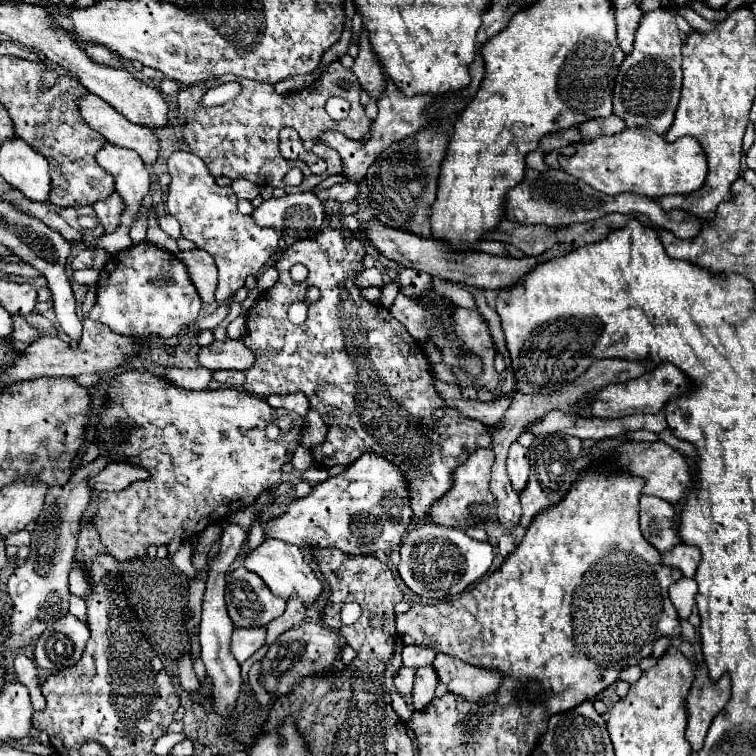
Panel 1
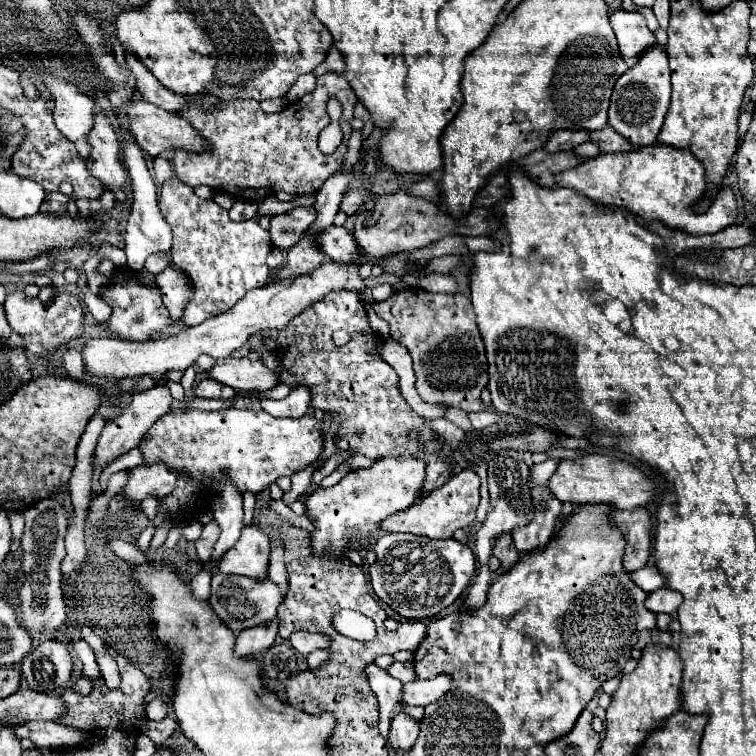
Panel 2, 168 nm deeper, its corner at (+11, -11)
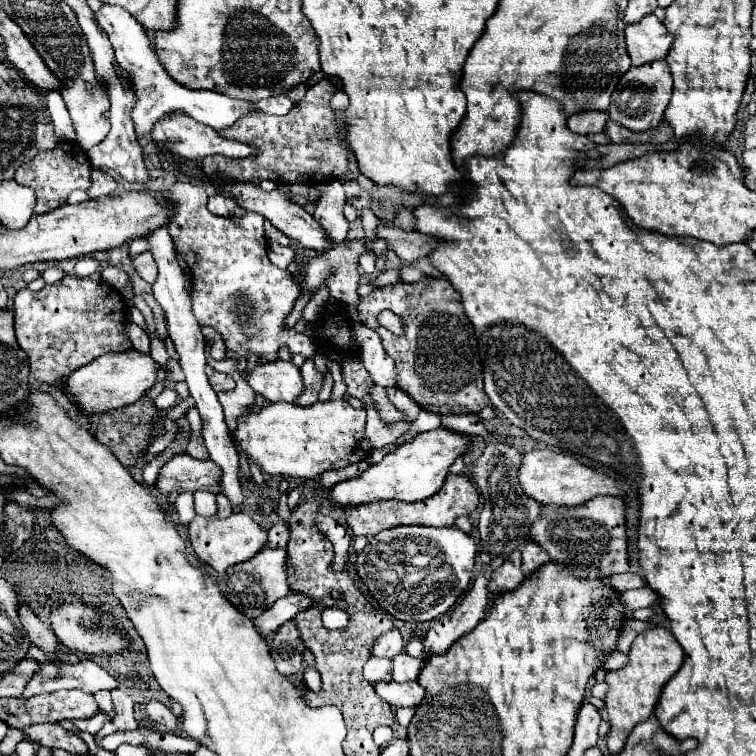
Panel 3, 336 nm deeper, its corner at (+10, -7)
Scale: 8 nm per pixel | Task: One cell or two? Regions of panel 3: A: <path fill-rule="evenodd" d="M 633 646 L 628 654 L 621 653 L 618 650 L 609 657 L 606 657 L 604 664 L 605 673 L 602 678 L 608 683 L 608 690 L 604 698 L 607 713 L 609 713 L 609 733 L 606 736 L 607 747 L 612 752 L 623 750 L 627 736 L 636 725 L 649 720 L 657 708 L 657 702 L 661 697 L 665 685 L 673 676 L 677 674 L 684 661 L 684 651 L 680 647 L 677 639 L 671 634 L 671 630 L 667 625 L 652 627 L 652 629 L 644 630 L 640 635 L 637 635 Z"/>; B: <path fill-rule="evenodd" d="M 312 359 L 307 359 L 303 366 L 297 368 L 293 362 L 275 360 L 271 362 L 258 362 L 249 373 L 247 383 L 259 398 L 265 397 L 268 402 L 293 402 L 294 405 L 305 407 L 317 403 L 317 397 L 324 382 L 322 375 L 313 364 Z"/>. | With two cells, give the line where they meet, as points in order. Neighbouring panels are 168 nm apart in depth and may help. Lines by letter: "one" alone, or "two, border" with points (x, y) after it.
A: two, border (628, 654), (627, 661), (620, 668), (605, 672)
B: two, border (300, 369), (301, 392), (291, 401)

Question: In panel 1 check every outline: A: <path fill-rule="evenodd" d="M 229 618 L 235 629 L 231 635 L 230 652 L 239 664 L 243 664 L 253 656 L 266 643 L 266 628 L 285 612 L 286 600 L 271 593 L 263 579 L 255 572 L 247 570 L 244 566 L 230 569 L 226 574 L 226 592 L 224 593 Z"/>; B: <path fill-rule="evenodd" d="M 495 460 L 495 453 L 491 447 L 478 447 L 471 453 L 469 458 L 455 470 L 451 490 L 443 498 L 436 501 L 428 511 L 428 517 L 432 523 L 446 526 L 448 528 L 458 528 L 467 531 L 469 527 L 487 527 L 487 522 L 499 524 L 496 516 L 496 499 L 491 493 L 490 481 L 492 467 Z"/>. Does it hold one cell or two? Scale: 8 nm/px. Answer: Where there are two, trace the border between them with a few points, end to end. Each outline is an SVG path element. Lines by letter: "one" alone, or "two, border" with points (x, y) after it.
A: two, border (235, 627), (250, 627), (264, 627)
B: one

